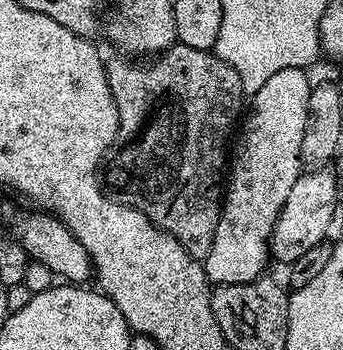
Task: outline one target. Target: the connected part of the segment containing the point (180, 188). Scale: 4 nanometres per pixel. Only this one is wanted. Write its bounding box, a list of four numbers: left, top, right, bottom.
[103,44,243,260]

